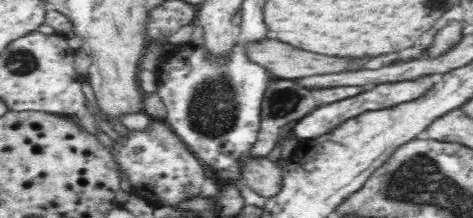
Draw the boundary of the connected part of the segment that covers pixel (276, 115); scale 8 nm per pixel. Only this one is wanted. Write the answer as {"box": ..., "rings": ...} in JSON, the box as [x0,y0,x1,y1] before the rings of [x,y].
{"box":[248,78,369,156],"rings":[[[283,78],[275,79],[270,87],[267,87],[264,95],[261,111],[261,123],[258,133],[258,141],[254,143],[251,150],[248,151],[251,156],[267,156],[277,146],[279,141],[279,133],[281,129],[291,123],[291,121],[298,120],[301,116],[307,115],[313,108],[317,106],[331,103],[343,98],[359,95],[367,91],[369,87],[357,86],[341,86],[331,87],[331,89],[315,89],[309,91],[308,89],[301,89],[296,80],[286,80]]]}

